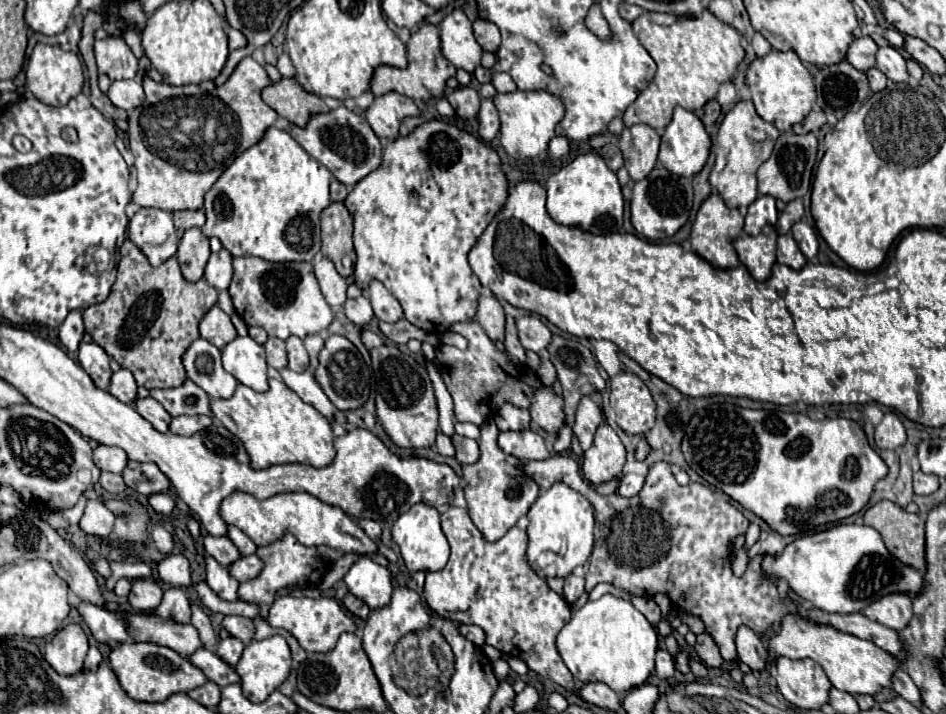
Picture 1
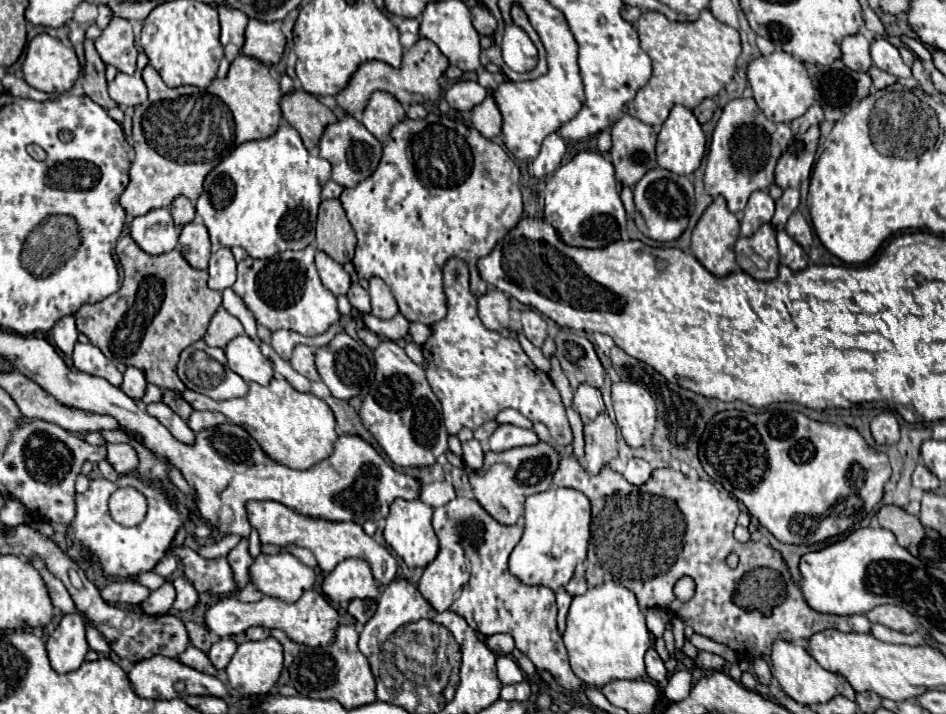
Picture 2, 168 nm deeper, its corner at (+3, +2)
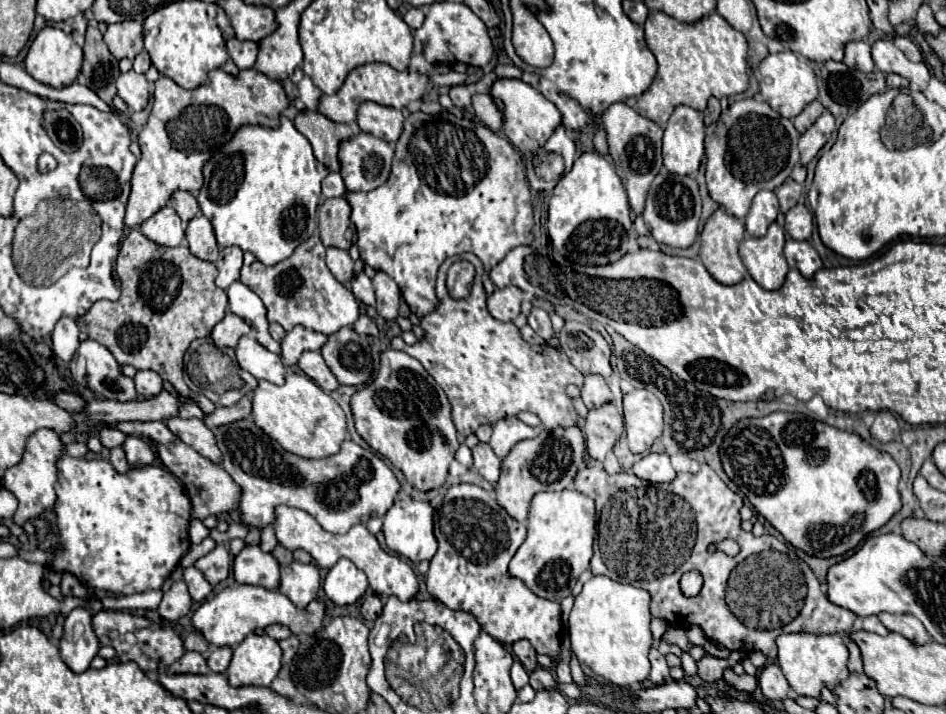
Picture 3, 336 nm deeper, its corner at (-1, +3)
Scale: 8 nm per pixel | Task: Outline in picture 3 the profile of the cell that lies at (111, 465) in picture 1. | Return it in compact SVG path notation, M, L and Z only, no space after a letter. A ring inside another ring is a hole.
M128 437L124 441L124 453L126 453L126 459L128 459L128 465L130 467L144 467L144 465L150 465L156 457L156 453L152 451L152 445L142 437Z

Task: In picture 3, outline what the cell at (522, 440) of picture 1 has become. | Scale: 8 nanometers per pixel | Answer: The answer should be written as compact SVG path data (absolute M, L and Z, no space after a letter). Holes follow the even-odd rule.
M508 417L502 419L494 425L492 431L492 439L490 439L490 447L494 449L494 453L504 459L508 455L508 451L524 439L534 439L536 433L532 427L528 427L526 423L522 423L518 417Z

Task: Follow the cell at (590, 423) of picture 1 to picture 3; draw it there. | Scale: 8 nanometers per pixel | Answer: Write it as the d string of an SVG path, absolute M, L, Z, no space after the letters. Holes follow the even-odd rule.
M586 375L580 391L582 391L580 397L588 409L596 409L596 407L602 407L604 403L612 401L612 391L610 391L606 379L600 375Z

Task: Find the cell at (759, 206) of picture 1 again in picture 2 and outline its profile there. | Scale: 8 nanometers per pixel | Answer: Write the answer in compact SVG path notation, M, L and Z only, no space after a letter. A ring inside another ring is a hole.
M754 192L752 200L748 200L748 206L744 210L744 218L740 222L740 234L752 236L762 224L770 222L774 216L774 200L768 192Z

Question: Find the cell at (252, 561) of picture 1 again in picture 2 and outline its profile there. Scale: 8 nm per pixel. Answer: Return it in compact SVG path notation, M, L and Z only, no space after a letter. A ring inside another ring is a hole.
M260 554L252 564L252 582L266 594L282 602L296 602L314 586L314 570L292 554Z

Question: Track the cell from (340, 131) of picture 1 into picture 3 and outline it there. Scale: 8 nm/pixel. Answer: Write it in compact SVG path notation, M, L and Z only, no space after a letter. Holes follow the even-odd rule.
M364 131L340 141L340 175L348 191L370 191L390 175L394 149Z

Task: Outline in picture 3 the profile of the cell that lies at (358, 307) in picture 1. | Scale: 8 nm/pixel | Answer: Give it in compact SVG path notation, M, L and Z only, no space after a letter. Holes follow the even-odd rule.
M362 271L362 273L356 273L354 279L352 279L352 293L368 307L374 307L374 287L372 287L372 281L370 277Z

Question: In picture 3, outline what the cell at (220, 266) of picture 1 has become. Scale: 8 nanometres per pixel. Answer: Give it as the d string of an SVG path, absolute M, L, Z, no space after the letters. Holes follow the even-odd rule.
M226 247L220 251L220 259L216 261L218 277L216 285L220 289L228 289L236 279L240 279L242 269L242 249L240 247Z

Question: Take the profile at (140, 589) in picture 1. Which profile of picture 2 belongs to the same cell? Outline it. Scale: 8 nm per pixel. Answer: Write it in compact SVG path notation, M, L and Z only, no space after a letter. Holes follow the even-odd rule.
M166 582L166 584L160 586L158 590L154 590L154 592L150 594L150 598L140 604L140 608L142 608L148 616L158 616L158 614L170 612L174 600L176 600L176 590L174 590L172 582Z

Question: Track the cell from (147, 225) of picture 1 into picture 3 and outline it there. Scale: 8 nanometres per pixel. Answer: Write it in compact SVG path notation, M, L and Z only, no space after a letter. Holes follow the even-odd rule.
M166 205L140 225L140 231L150 241L164 247L178 247L185 239L185 229L176 211Z

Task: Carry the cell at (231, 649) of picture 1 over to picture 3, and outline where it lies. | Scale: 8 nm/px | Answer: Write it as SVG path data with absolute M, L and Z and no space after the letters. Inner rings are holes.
M216 647L216 649L212 649L212 653L208 657L208 667L214 673L226 673L226 669L230 665L230 659L232 659L232 649L230 647Z

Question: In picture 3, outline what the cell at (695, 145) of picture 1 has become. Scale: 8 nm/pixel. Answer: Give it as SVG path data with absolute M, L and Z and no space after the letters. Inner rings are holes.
M680 105L674 109L664 129L662 157L664 167L676 175L694 175L704 157L704 121L702 113Z

